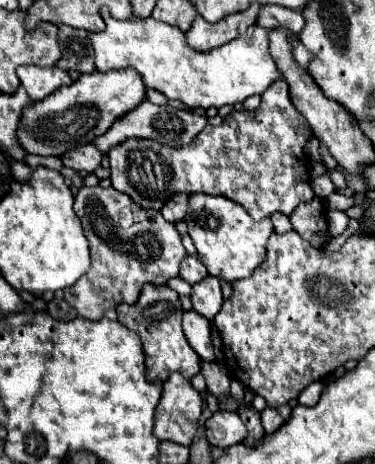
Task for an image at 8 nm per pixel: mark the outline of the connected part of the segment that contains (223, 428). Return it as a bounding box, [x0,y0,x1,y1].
[206,410,246,448]

